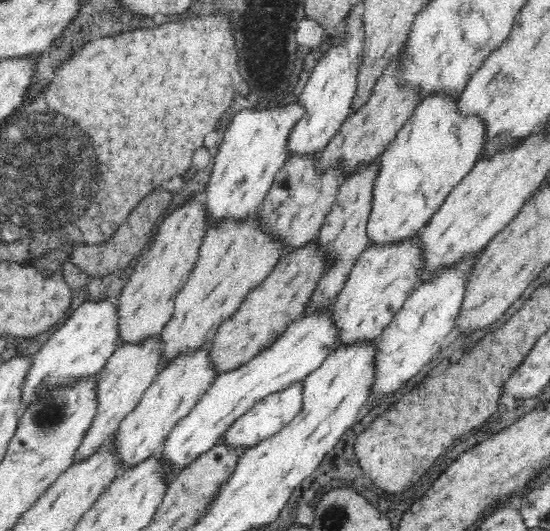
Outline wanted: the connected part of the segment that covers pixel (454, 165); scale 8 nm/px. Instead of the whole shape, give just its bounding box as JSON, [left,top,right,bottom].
[367,92,486,243]

